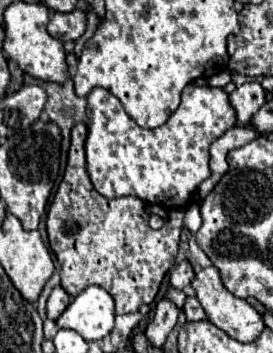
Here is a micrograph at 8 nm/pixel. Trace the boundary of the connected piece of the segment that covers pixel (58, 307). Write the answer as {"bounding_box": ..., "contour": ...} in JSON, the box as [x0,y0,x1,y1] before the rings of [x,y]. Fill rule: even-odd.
{"bounding_box":[47,287,71,321],"contour":[[[55,287],[49,301],[47,301],[47,317],[51,321],[55,321],[71,303],[71,295],[67,295],[67,291],[63,287]]]}

